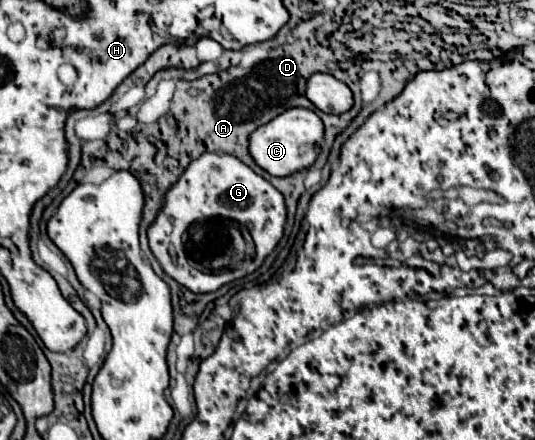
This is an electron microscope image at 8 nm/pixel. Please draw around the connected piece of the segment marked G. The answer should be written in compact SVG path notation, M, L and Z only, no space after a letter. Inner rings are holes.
M203 152L199 158L189 162L189 166L177 178L177 182L165 192L165 202L147 230L147 238L151 252L159 260L163 272L181 286L189 288L191 292L201 294L201 292L213 292L223 284L243 278L245 274L257 270L263 264L265 256L281 240L285 218L287 218L287 208L283 194L277 188L273 188L263 176L255 174L249 166L245 166L241 160L237 160L231 154ZM201 216L233 216L233 220L241 220L241 224L249 228L249 234L257 244L257 256L249 264L245 264L245 268L221 272L197 272L197 268L189 264L185 248L181 248L181 236L185 228L189 228L193 220L201 220Z

